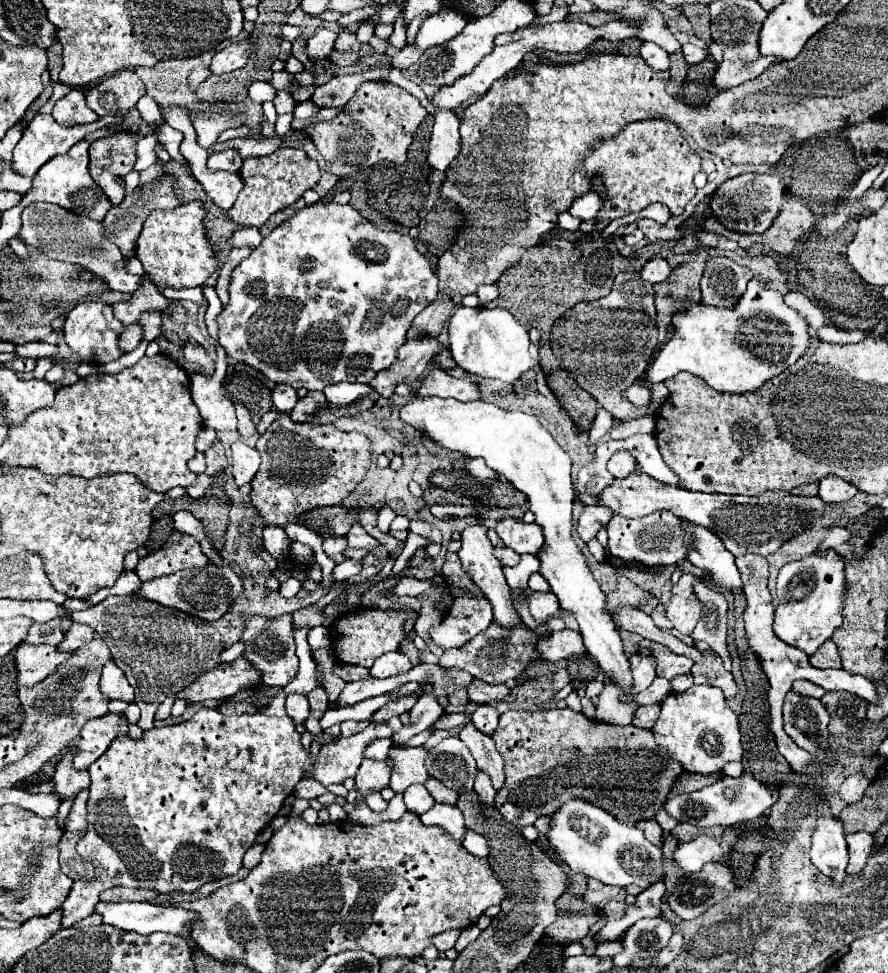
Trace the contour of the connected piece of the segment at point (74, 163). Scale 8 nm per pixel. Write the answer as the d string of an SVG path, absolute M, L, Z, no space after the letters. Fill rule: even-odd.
M79 141L79 143L75 143L75 149L69 149L65 155L59 155L59 157L53 157L51 161L47 161L47 165L43 165L43 169L39 169L39 173L33 177L33 187L29 189L29 193L23 195L19 205L25 209L27 203L47 201L47 203L57 203L63 209L75 211L93 221L101 221L107 215L107 211L111 209L111 201L89 175L87 149L89 149L89 141Z

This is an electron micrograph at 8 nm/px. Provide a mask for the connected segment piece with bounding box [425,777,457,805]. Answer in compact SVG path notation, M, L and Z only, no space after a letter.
M429 777L429 779L425 781L425 787L427 787L427 791L433 795L433 799L435 799L437 803L449 803L449 805L455 805L457 793L451 791L451 789L447 789L447 787L445 787L441 781L437 781L435 777Z

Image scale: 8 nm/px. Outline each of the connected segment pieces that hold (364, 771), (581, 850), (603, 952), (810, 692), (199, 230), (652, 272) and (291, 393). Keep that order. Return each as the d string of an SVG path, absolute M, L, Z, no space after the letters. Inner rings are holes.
M363 759L355 783L359 787L359 797L365 797L369 791L381 791L385 785L389 785L389 773L391 769L385 765L385 761L377 759Z
M565 803L553 815L553 825L547 837L563 863L567 863L575 873L585 873L601 883L617 887L639 885L641 889L647 889L657 881L665 881L663 851L647 841L637 827L619 823L615 817L591 803Z
M611 941L611 943L601 943L597 945L597 955L599 957L615 957L623 951L623 943L621 941Z
M795 681L793 691L799 695L805 695L805 697L815 697L815 699L821 699L825 695L825 689L811 681Z
M191 201L171 211L155 211L145 221L137 239L137 259L143 263L145 273L161 289L201 287L207 277L217 269L217 251L207 237L207 207L203 201Z
M657 255L657 257L649 259L649 261L643 265L641 277L645 277L647 281L653 281L653 283L661 283L661 281L665 281L665 279L669 277L669 271L671 271L671 267L669 267L667 259L663 259L663 257Z
M277 385L273 389L273 405L279 411L289 413L295 407L295 401L297 401L297 391L293 387L289 387L289 385Z

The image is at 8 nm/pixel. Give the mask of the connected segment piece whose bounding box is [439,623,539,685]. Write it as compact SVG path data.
M493 623L491 629L479 633L477 637L473 637L465 645L455 647L455 649L445 649L441 659L439 659L439 665L463 669L463 671L467 671L467 673L475 675L477 679L491 683L491 685L505 683L507 679L517 677L531 661L537 659L537 653L535 653L537 639L539 637L533 635L525 625L523 625L523 629L499 629L499 625Z

